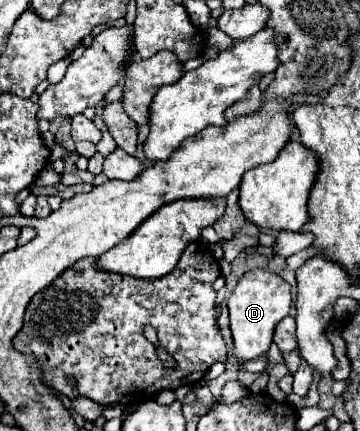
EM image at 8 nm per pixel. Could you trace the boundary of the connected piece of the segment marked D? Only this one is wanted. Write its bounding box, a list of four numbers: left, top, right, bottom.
[227,269,291,363]

